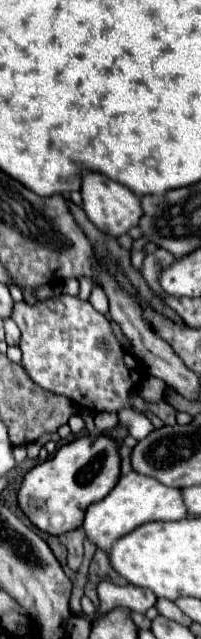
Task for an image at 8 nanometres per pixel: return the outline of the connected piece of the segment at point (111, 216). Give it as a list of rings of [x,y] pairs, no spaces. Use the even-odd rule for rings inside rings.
[[[82,172],[82,208],[88,214],[88,218],[106,234],[110,236],[122,236],[128,232],[128,228],[136,226],[140,216],[142,216],[142,208],[140,208],[140,198],[130,192],[128,188],[124,188],[122,184],[108,180],[104,174],[98,172]]]

